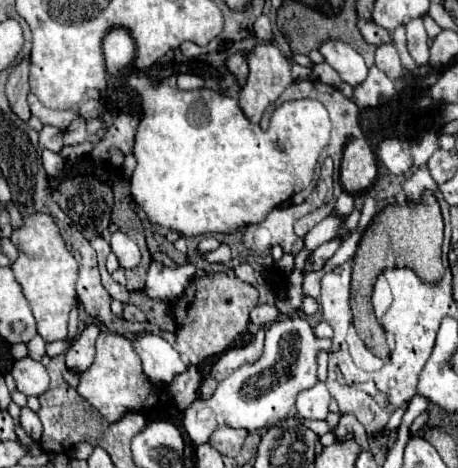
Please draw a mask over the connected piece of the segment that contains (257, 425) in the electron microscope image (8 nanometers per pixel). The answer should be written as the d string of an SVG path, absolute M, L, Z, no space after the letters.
M287 317L271 323L265 331L263 355L255 363L245 363L227 379L219 381L211 397L197 397L183 417L183 429L195 445L207 443L219 425L231 429L259 431L269 429L291 415L295 399L303 389L313 387L317 379L317 355L329 351L331 339L319 339L303 317Z

